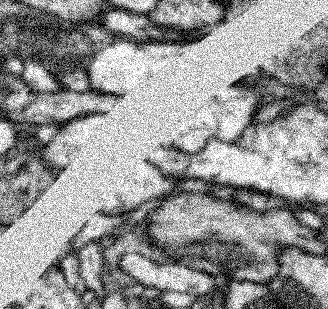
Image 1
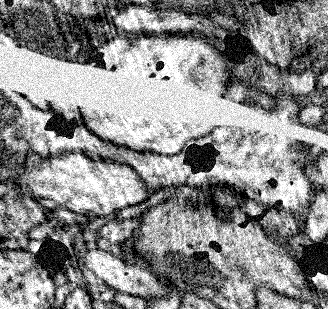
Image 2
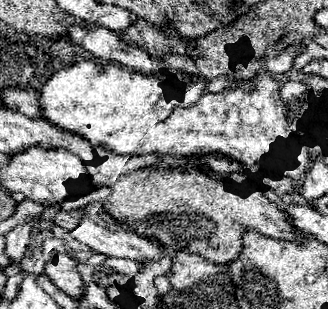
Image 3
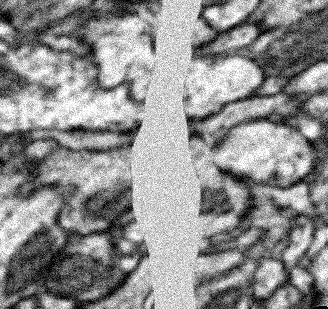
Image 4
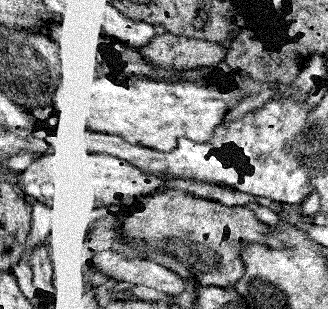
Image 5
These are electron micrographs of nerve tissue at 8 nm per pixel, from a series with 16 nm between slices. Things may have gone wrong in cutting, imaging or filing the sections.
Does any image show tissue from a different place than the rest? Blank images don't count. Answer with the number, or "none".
none

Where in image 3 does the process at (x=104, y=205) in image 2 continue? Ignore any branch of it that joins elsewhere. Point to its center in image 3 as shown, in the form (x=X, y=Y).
(x=46, y=178)

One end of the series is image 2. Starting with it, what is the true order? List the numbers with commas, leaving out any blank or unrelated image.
2, 3, 1, 5, 4

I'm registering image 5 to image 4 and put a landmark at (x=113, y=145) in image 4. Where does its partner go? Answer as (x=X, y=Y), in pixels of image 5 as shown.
(x=190, y=190)

